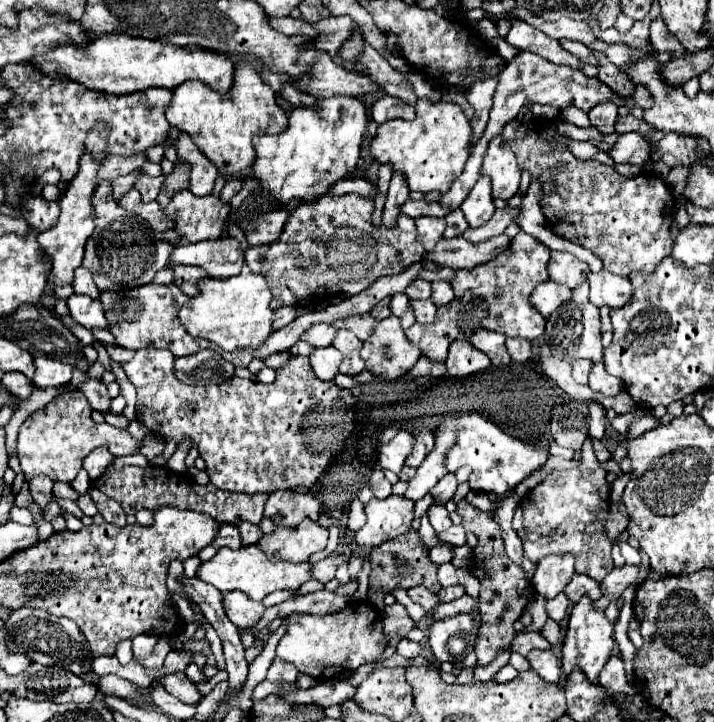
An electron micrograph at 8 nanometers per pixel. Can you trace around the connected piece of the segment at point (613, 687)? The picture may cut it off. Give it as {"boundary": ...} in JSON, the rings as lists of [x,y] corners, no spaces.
{"boundary":[[[611,656],[605,668],[599,674],[599,684],[611,694],[611,696],[633,696],[635,688],[625,678],[623,660],[619,656]]]}

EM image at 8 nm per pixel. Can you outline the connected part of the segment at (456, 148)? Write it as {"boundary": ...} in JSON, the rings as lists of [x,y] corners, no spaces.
{"boundary":[[[419,100],[415,108],[417,118],[413,122],[385,122],[377,128],[377,134],[369,144],[371,158],[379,164],[391,162],[391,168],[407,178],[407,186],[413,192],[447,192],[469,158],[469,120],[463,110],[451,102],[433,104],[429,100]]]}

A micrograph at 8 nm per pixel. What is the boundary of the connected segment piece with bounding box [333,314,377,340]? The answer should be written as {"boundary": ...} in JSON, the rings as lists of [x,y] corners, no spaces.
{"boundary":[[[371,314],[349,316],[349,318],[335,320],[335,322],[333,322],[335,328],[347,328],[347,330],[351,330],[359,340],[367,340],[367,336],[371,334],[371,330],[373,330],[375,324],[377,324],[377,320],[371,318]]]}

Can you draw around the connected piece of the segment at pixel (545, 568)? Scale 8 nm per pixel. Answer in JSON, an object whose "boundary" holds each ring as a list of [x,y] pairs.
{"boundary":[[[553,554],[543,558],[543,562],[537,564],[537,572],[533,576],[535,590],[545,598],[555,598],[559,592],[565,590],[565,586],[571,582],[575,570],[573,570],[573,558],[571,554]]]}

